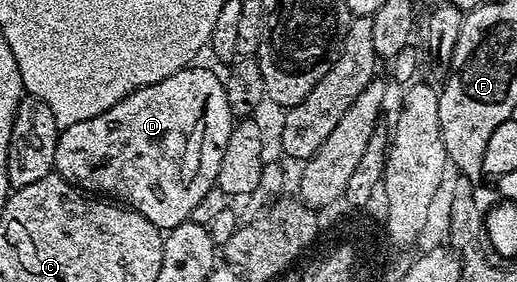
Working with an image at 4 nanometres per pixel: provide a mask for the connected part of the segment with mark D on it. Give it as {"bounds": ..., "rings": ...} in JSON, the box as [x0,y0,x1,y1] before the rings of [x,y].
{"bounds":[55,66,235,229],"rings":[[[197,66],[184,67],[163,81],[140,87],[101,115],[64,128],[55,145],[56,174],[86,193],[100,193],[132,207],[162,229],[186,222],[203,193],[210,191],[217,182],[219,161],[223,161],[223,149],[227,149],[235,122],[227,105],[222,76]]]}

